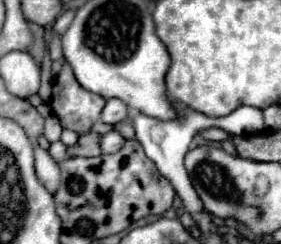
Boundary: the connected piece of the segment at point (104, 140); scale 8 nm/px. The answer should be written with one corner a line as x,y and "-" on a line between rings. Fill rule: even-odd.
116,131
104,133
104,135
100,135
100,151
102,153
116,153
116,151
122,149
124,141
126,139
120,133
116,133

